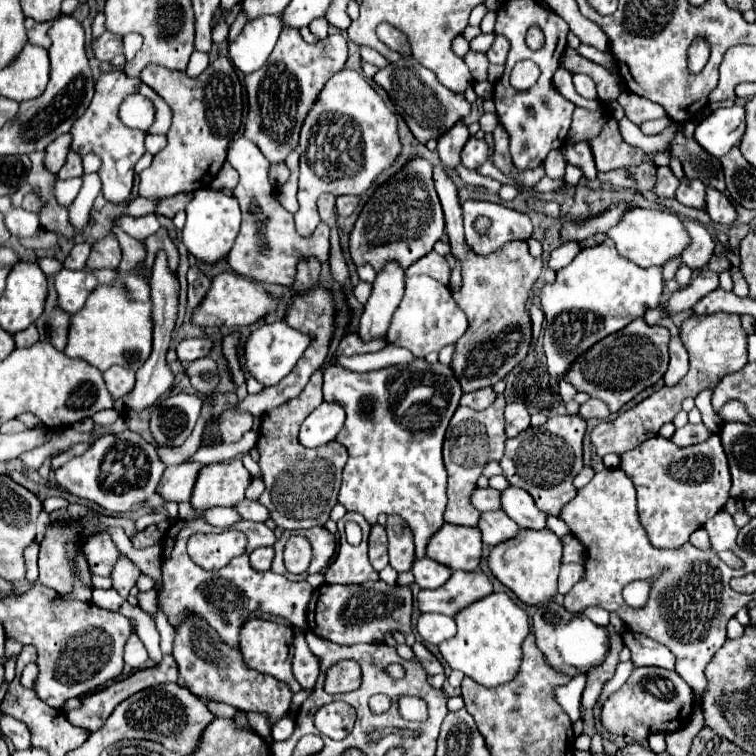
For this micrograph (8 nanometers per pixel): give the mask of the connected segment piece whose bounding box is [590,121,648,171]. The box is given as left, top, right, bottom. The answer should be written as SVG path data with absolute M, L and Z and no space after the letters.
M610 121L610 125L606 125L606 129L602 129L602 133L594 141L590 141L590 145L598 171L612 171L618 167L630 167L648 161L648 157L640 149L628 145L620 137L616 121Z

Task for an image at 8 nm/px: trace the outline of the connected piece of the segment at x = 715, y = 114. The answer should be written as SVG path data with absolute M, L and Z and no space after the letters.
M720 107L712 111L694 131L698 145L714 157L726 155L734 145L740 143L744 133L744 107Z

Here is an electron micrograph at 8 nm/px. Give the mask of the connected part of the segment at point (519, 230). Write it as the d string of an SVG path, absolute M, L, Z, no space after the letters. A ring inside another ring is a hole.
M466 201L462 205L464 211L464 229L466 229L466 243L478 253L486 255L494 249L502 247L506 241L514 239L528 239L532 233L530 217L518 211L512 211L508 207L502 207L498 203L486 203L486 201ZM478 215L486 215L492 221L488 235L478 235L474 231L474 219Z

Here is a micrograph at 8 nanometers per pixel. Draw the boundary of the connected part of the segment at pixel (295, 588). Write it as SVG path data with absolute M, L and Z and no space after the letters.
M176 519L170 525L170 529L166 531L164 563L162 563L164 589L160 595L160 603L162 603L162 609L166 611L170 623L178 625L184 611L194 611L196 615L202 615L226 643L230 643L234 647L238 647L238 629L242 627L246 617L250 613L254 613L256 609L282 617L286 621L292 621L296 627L308 627L306 613L308 613L308 603L310 603L310 597L314 591L310 587L310 583L308 581L288 581L284 575L276 575L272 571L260 573L248 565L248 555L254 547L274 545L274 541L276 541L274 531L262 523L252 523L252 521L238 521L232 525L232 529L242 531L246 535L246 539L248 539L246 551L242 555L234 557L226 567L222 567L214 573L204 571L202 567L198 567L196 563L192 563L188 559L186 541L192 533L220 533L224 529L212 527L202 519L196 519L196 521Z

